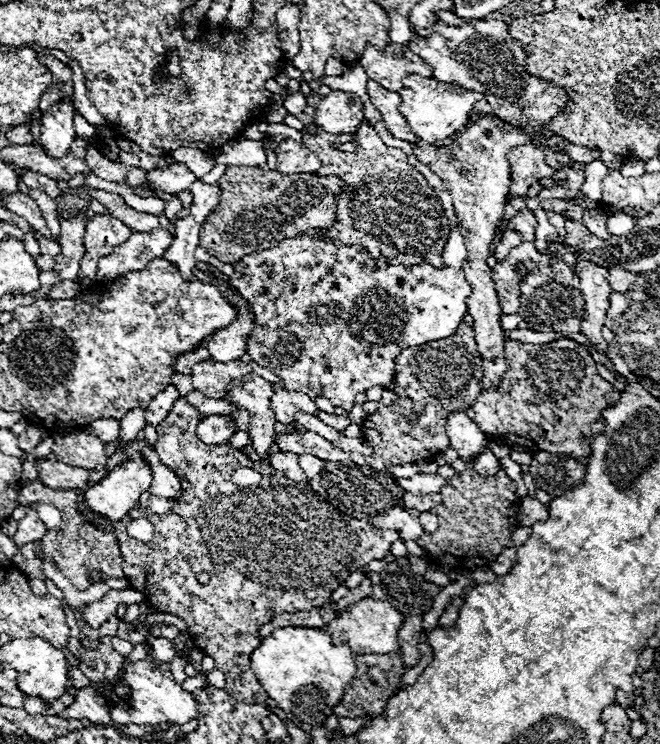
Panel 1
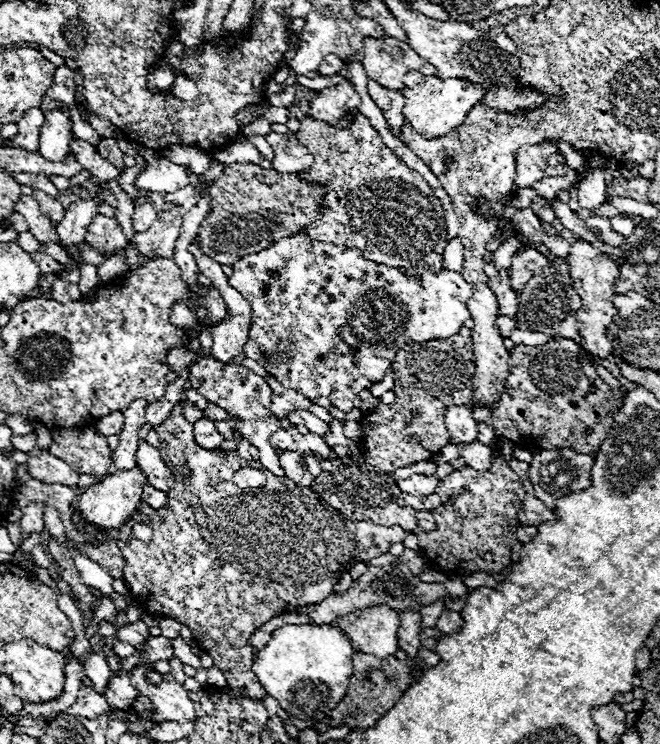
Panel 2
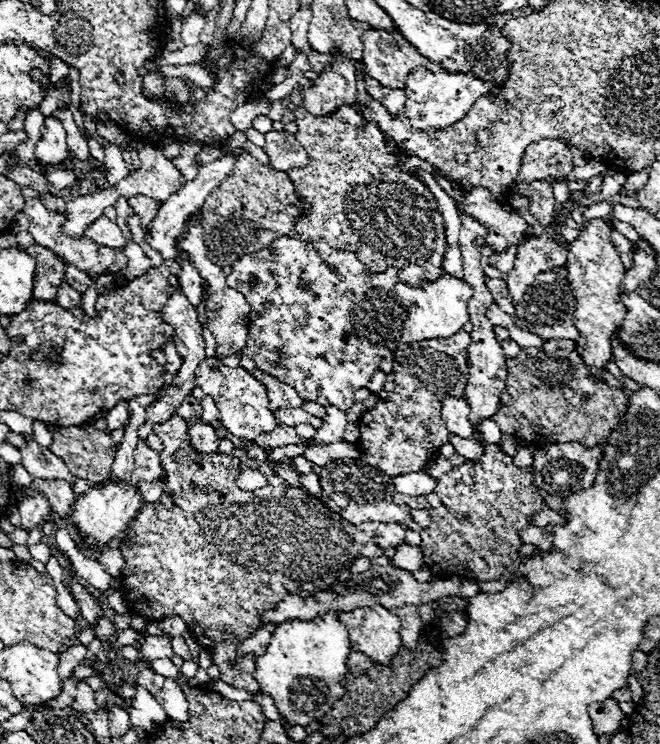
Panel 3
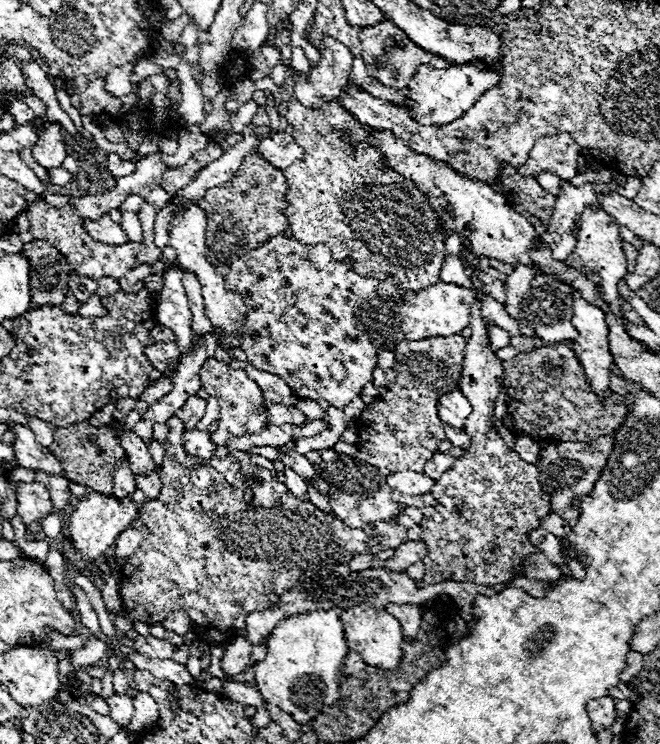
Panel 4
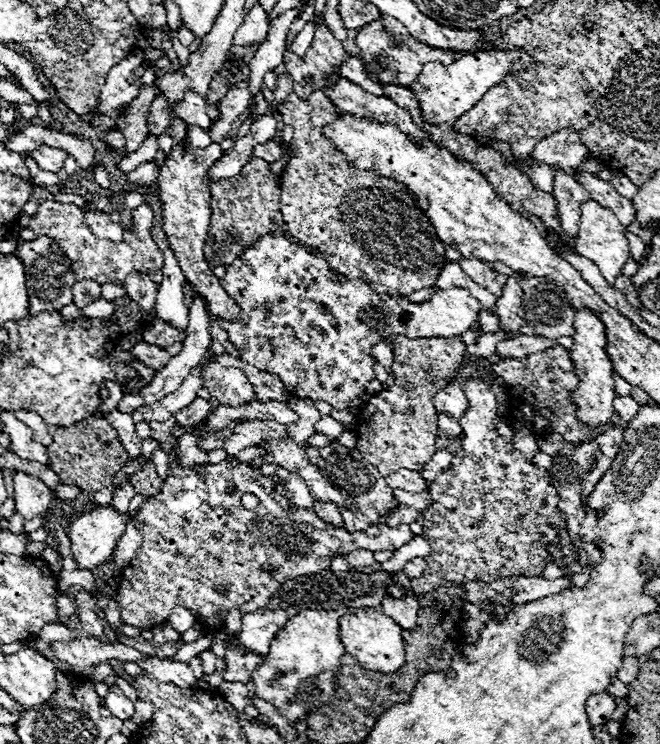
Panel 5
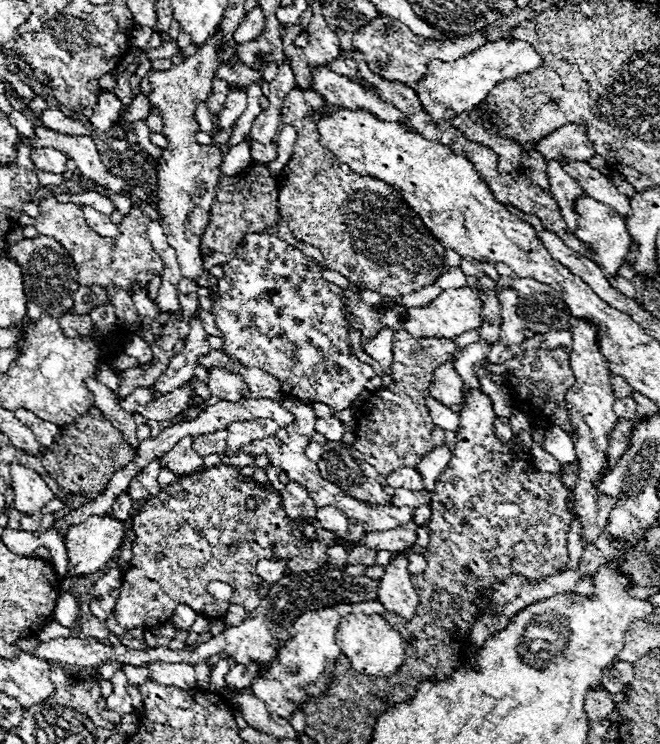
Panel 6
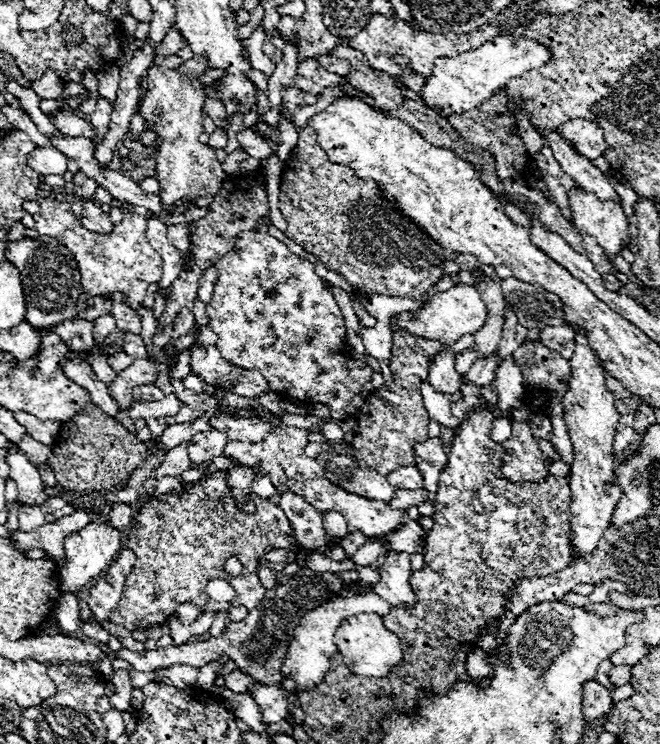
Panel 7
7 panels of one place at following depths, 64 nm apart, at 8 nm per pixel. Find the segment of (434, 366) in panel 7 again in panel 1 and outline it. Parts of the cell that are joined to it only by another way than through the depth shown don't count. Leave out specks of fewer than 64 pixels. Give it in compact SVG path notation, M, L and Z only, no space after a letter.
M452 412L448 416L446 434L450 438L450 446L458 450L464 462L468 462L470 454L476 454L488 446L484 432L468 418L466 412Z

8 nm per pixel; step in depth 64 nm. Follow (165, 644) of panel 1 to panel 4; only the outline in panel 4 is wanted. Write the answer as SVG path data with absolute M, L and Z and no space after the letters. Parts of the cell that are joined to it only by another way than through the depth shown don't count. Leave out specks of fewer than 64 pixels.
M152 636L152 644L148 642L148 638L132 640L132 648L146 658L172 658L174 654L174 646L168 640L158 640L154 636Z

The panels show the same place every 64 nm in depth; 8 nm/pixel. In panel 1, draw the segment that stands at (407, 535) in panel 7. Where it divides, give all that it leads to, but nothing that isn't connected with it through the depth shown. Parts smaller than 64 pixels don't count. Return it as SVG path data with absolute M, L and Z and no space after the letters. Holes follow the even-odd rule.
M178 398L170 410L170 416L166 416L166 420L162 420L162 424L156 428L158 442L154 450L158 452L162 464L170 466L180 478L182 498L172 500L172 509L166 514L134 510L126 520L114 526L114 532L124 562L132 566L124 568L124 576L130 586L144 594L150 608L174 614L190 626L194 646L206 656L212 656L216 668L224 672L224 690L230 692L230 696L236 700L246 700L248 704L264 704L268 698L266 690L250 670L250 656L260 646L258 628L282 612L294 614L326 604L332 590L342 584L352 570L366 566L370 560L384 558L390 552L390 544L400 539L400 535L396 530L382 531L366 520L344 516L326 500L320 502L310 484L298 484L262 462L248 460L230 444L202 444L196 436L196 424L200 418L202 414L192 404ZM242 466L258 470L262 474L262 484L245 488L232 484L232 472ZM142 516L156 528L152 542L142 542L126 534L126 522ZM200 572L210 574L210 582L204 586L198 582Z

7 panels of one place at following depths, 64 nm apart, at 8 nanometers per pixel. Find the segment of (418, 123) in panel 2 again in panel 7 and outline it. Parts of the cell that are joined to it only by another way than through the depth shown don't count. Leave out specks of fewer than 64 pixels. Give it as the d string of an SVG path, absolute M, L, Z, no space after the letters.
M520 34L496 36L484 42L482 46L474 48L472 52L462 52L462 56L458 54L454 58L434 60L434 70L424 84L424 102L430 108L442 110L442 116L466 112L494 96L498 90L502 90L510 78L518 78L522 72L540 68L550 60L552 52L548 50L548 46L522 38Z

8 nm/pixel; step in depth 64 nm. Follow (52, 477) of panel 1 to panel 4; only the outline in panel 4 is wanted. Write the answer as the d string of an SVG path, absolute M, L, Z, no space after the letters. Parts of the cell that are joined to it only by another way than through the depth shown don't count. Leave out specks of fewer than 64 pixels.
M12 426L10 430L16 434L12 450L20 466L28 470L44 470L44 472L54 472L64 476L62 464L56 460L52 452L48 452L48 448L44 448L34 440L34 434L28 426Z

